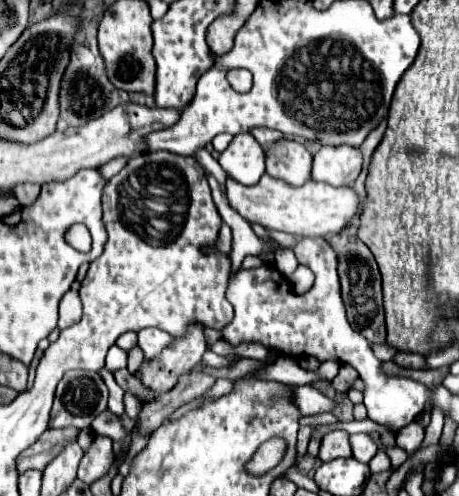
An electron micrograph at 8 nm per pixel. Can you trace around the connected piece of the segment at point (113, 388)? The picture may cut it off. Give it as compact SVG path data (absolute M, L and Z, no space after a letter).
M102 369L100 373L102 373L104 383L106 383L108 389L110 389L108 409L110 409L112 413L116 413L116 415L124 415L124 391L122 391L122 387L118 387L118 383L116 383L114 377L112 377L112 373L108 373L106 369Z

